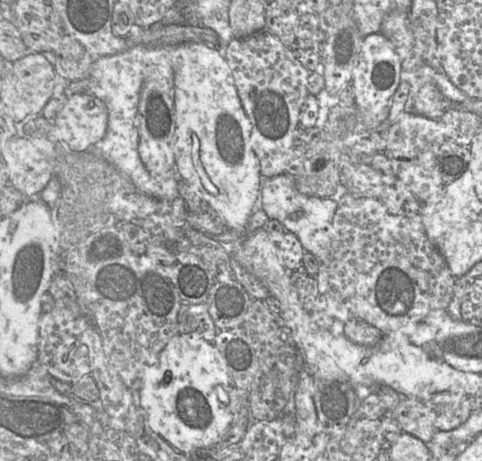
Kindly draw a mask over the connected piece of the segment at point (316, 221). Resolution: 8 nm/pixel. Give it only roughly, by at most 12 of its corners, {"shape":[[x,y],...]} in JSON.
{"shape":[[262,178],[263,211],[330,266],[338,202]]}

